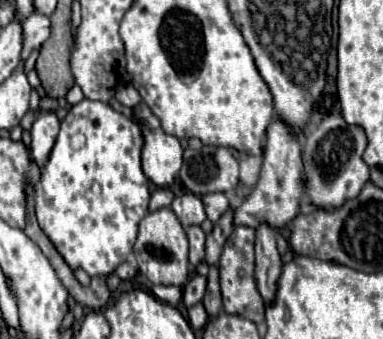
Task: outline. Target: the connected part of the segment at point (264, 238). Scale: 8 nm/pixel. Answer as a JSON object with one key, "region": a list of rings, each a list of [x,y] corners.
{"region":[[[261,225],[257,229],[257,243],[255,243],[255,283],[263,297],[265,305],[271,305],[275,301],[277,293],[277,279],[281,273],[281,257],[275,247],[273,229],[267,225]]]}

